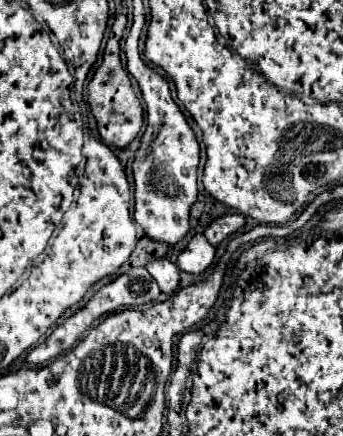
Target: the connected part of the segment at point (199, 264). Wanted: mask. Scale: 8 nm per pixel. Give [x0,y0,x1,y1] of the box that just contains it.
[178,234,216,276]

